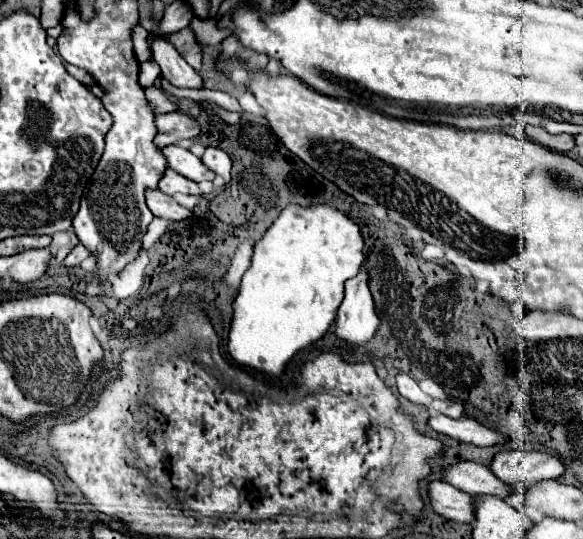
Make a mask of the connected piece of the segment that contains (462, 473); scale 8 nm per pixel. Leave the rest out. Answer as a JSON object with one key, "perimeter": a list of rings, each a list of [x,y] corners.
{"perimeter":[[[462,461],[448,469],[444,469],[444,481],[452,483],[454,487],[460,487],[460,491],[468,491],[472,495],[496,495],[496,497],[510,497],[514,493],[524,495],[526,487],[522,483],[508,485],[500,481],[490,467],[484,467],[480,463]]]}

